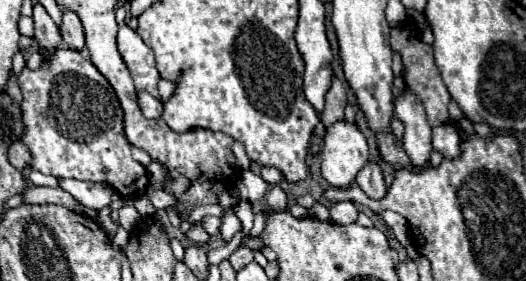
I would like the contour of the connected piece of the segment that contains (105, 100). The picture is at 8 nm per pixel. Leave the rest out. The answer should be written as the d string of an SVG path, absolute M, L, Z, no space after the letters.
M60 48L50 62L42 64L38 70L24 68L18 76L18 86L24 94L24 136L22 142L30 150L30 168L56 178L74 178L86 182L106 182L122 198L132 196L132 200L146 194L148 170L144 164L132 158L130 144L124 136L124 110L116 100L116 92L108 80L98 72L98 68L80 56L76 50Z

